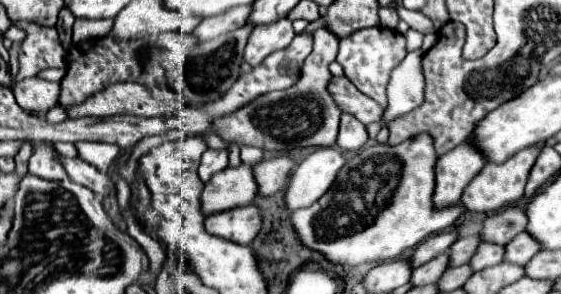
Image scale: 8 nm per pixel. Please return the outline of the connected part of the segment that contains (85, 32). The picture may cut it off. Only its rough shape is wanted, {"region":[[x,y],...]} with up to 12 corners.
{"region":[[76,20],[72,42],[102,38],[112,20]]}

